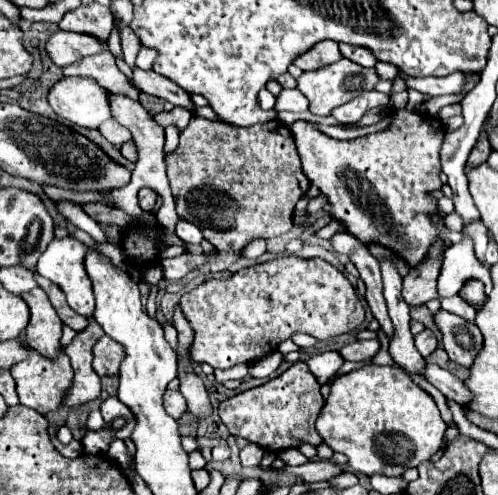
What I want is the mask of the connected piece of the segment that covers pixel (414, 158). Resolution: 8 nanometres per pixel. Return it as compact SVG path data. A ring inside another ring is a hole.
M402 108L390 112L390 126L386 130L354 140L330 138L306 120L296 120L292 124L292 134L298 146L298 156L302 160L304 174L308 174L308 180L328 196L332 206L332 218L342 220L348 232L360 242L380 242L384 246L390 246L410 266L416 266L424 260L430 244L436 238L442 238L432 220L428 218L428 214L436 212L436 200L430 198L428 192L434 188L442 188L440 146L446 130L436 118Z

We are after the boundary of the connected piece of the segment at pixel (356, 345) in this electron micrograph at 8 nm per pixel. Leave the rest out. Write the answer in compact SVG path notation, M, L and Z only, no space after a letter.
M356 340L348 346L344 346L340 350L340 354L344 356L344 360L356 360L356 362L368 362L372 360L372 356L380 350L380 342L378 340Z

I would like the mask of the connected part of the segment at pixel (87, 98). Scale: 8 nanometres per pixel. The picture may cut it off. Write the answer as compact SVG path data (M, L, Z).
M66 76L48 94L50 106L58 116L86 128L98 128L112 118L110 98L112 92L86 76Z

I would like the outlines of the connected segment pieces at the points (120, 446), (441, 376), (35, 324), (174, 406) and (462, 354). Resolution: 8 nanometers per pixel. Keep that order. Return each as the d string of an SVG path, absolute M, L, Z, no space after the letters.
M114 438L112 442L110 442L110 448L108 448L108 456L124 470L124 472L128 472L128 468L130 468L130 462L128 462L128 454L126 454L126 446L124 446L124 442L122 440L118 440L118 438Z
M426 364L424 370L422 370L422 376L432 384L436 386L446 398L452 398L456 400L458 404L466 406L468 400L472 398L472 394L468 392L468 388L462 384L462 380L458 380L454 374L450 374L448 370L436 366L436 364Z
M34 288L22 294L24 302L30 308L30 322L26 326L26 342L40 356L56 360L62 354L62 322L48 302L48 296L42 288Z
M166 390L164 392L164 408L172 418L180 418L186 412L186 400L180 392Z
M442 308L432 314L432 318L442 334L442 346L448 352L450 360L468 368L474 362L478 350L482 348L482 334L478 326Z

